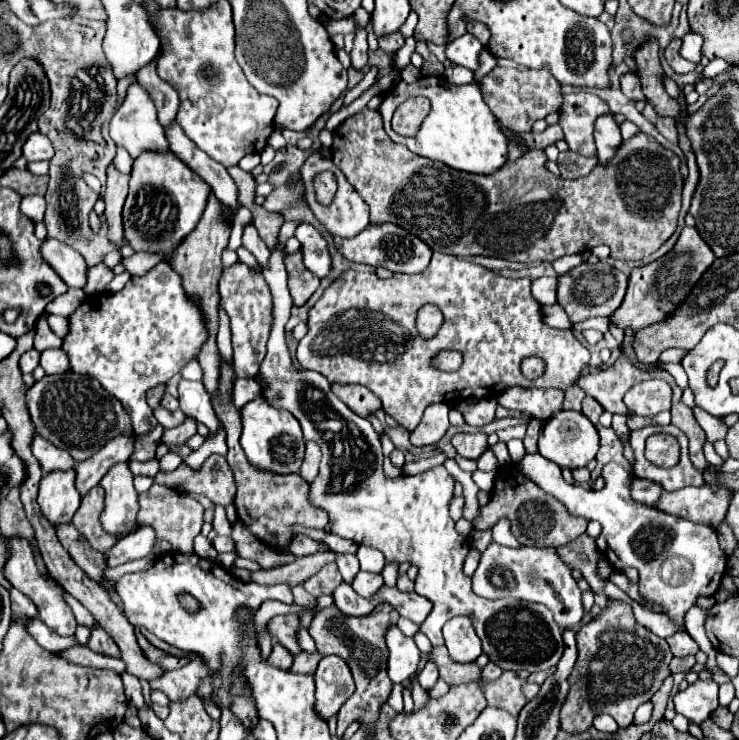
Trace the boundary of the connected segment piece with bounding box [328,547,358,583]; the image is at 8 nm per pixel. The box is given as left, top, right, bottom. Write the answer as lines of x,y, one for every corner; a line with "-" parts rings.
328,547
328,551
336,555
336,565
338,565
338,569
340,569
342,579
344,579
346,583
352,583
352,579
354,579
356,573
358,573
358,559
356,559
356,555
354,555
354,553
336,553
336,551
332,551
330,547

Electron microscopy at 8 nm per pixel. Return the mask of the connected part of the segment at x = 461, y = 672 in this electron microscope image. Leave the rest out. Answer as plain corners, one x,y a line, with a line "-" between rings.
434,647
430,653
430,659
438,665
440,677
448,685
460,685
460,683
470,683
478,681
480,677
480,667
476,663
456,663
448,657
446,647

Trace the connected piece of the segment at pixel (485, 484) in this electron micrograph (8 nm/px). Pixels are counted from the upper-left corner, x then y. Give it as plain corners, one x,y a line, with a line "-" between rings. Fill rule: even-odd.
476,471
474,473
474,483
478,483
478,487
482,491
490,491
494,487
494,481
496,481
496,473
490,471
490,473
484,473
484,471

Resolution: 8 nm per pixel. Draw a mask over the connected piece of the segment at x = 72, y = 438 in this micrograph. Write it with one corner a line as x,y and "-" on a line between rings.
72,371
48,375
36,381
26,393
26,407
36,433
56,447
66,449
76,463
96,453
102,445
106,445
106,441
118,437
118,433
134,433
130,415
122,409
122,403
116,397
110,397
96,379

